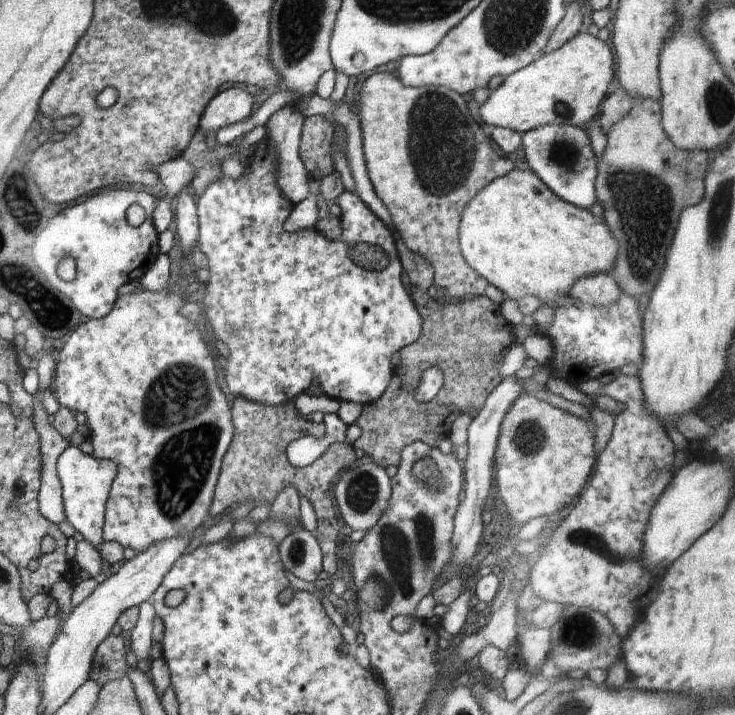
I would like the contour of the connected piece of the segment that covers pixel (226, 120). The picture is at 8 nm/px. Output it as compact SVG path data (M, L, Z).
M234 86L224 88L207 104L201 116L199 131L204 133L204 136L208 136L210 132L217 133L223 126L232 126L232 124L245 121L253 113L255 107L254 96L250 95L246 90Z

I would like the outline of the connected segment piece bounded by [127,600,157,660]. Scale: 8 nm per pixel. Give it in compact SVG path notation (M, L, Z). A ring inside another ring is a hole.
M150 600L139 605L139 616L134 628L129 634L130 644L128 648L135 652L138 658L150 659L150 648L152 646L151 635L153 632L153 623L156 620L155 609Z

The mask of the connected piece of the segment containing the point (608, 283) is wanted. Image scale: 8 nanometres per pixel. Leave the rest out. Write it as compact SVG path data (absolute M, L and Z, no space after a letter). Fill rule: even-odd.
M595 274L574 282L569 295L590 306L610 306L617 302L622 291L612 274Z

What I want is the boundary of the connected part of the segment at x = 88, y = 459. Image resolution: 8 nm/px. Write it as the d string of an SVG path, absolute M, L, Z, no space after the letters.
M71 444L64 450L57 461L58 480L63 492L65 520L74 530L84 536L84 541L98 547L104 540L105 506L110 494L111 484L116 478L116 466L107 459L96 459L93 455L83 454L79 448Z

